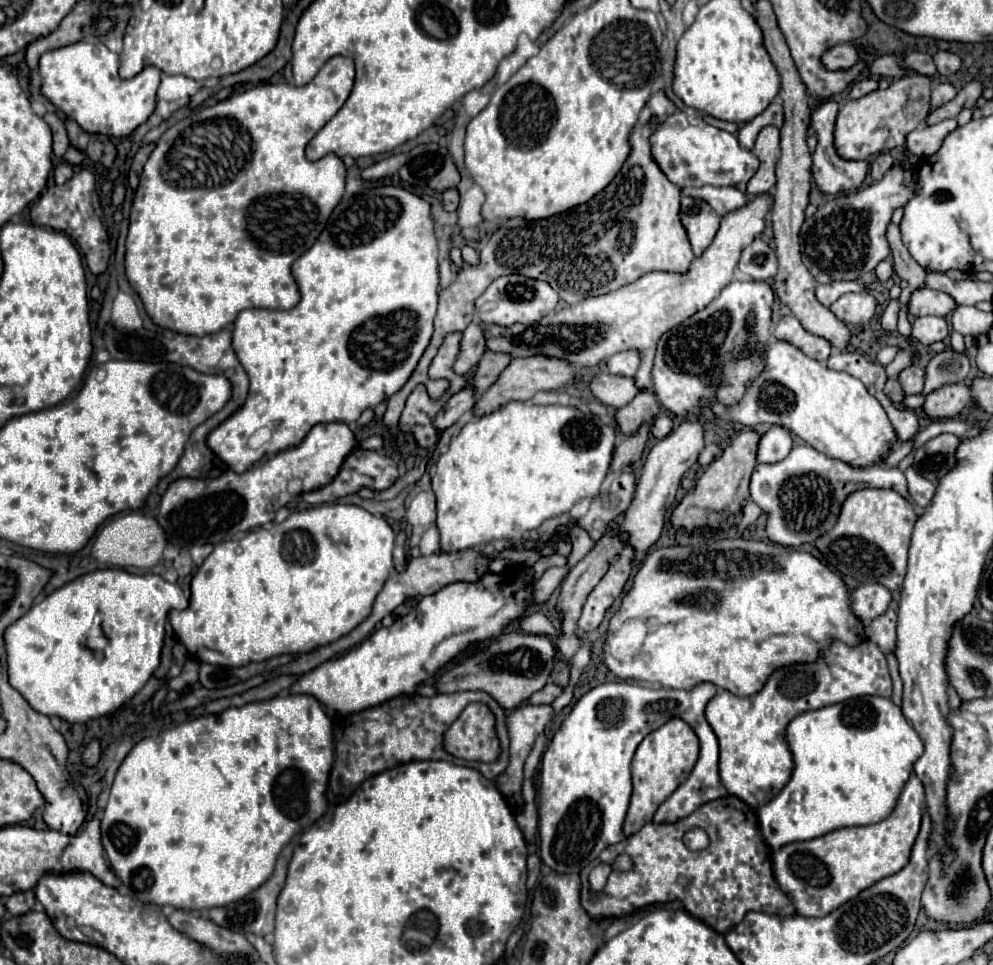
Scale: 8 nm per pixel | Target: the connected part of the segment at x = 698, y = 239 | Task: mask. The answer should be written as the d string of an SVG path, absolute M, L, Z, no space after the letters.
M685 195L681 199L681 223L687 229L693 253L699 257L713 241L721 217L715 215L715 211L711 211L711 205L703 203L703 199Z

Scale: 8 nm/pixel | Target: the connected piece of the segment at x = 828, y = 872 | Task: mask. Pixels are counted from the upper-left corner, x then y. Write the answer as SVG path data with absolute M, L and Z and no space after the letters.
M911 775L897 799L893 813L887 819L865 827L835 829L823 837L787 843L773 851L775 879L791 897L797 913L805 917L825 917L879 879L901 871L907 865L911 847L919 835L923 807L923 783L917 779L917 775Z

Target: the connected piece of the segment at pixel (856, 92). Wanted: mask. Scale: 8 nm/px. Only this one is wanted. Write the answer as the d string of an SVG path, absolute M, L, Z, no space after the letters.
M861 79L861 81L857 81L857 83L853 85L853 89L851 89L851 93L849 93L849 99L859 99L859 97L875 91L877 87L879 87L879 83L877 83L875 79Z

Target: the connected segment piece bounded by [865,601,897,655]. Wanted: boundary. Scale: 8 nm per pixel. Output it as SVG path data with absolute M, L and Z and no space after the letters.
M893 601L891 609L885 615L873 619L865 627L867 639L871 639L871 643L875 643L883 651L883 655L891 655L895 649L895 625L897 625L895 609L897 609L897 603Z

